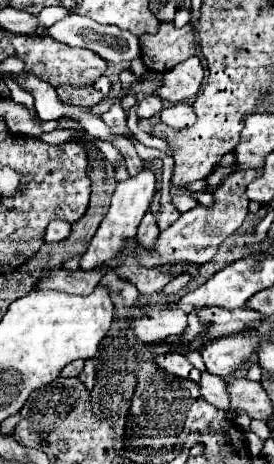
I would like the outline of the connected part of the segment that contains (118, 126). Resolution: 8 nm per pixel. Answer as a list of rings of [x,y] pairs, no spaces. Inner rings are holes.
[[[117,100],[117,104],[111,106],[111,110],[109,110],[107,114],[103,114],[101,118],[103,118],[103,122],[109,126],[112,135],[124,137],[131,132],[129,126],[127,126],[127,116],[125,112],[121,110],[121,106],[119,106],[119,100]]]

